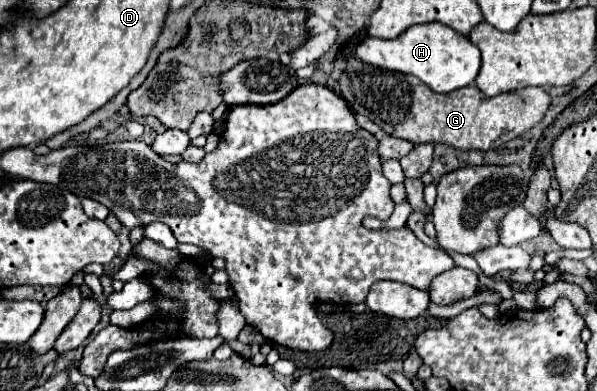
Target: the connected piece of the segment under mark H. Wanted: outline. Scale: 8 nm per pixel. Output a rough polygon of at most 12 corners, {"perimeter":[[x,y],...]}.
{"perimeter":[[440,22],[392,40],[370,36],[356,56],[412,74],[434,92],[474,82],[478,48]]}

